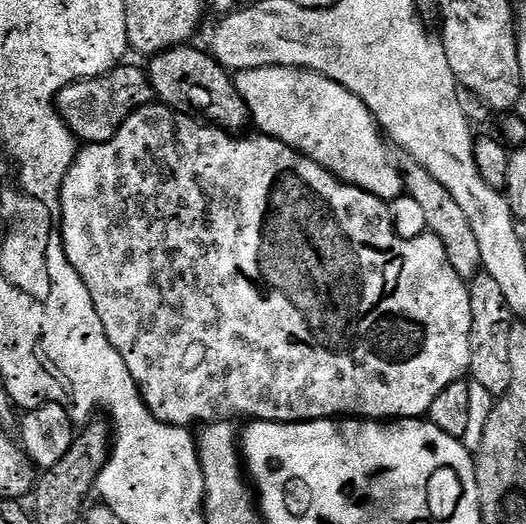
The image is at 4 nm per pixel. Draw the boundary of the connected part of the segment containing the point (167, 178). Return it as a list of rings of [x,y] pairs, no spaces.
[[[149,104],[138,108],[118,128],[118,132],[109,142],[90,142],[81,145],[76,152],[75,160],[70,164],[70,172],[66,172],[66,180],[62,180],[60,193],[60,235],[64,241],[64,251],[70,264],[82,276],[90,296],[94,300],[94,308],[98,312],[98,320],[102,320],[102,328],[106,328],[106,336],[110,344],[114,344],[116,351],[122,356],[126,368],[130,372],[136,385],[140,387],[144,402],[148,409],[163,422],[170,422],[175,426],[191,427],[192,422],[207,423],[217,416],[224,416],[227,410],[234,410],[238,414],[252,414],[253,419],[265,422],[303,422],[318,418],[335,419],[337,416],[355,416],[361,420],[399,420],[402,418],[424,418],[430,404],[434,404],[434,396],[442,392],[452,382],[459,382],[470,370],[470,328],[472,327],[472,313],[470,312],[470,292],[468,282],[458,276],[446,256],[446,248],[438,236],[430,232],[419,234],[417,238],[403,238],[396,234],[392,226],[392,211],[389,203],[378,196],[352,186],[336,178],[325,166],[320,166],[310,160],[305,154],[300,154],[294,148],[282,144],[277,138],[255,136],[233,136],[229,131],[211,122],[205,122],[199,117],[182,110],[173,110],[163,104]]]

